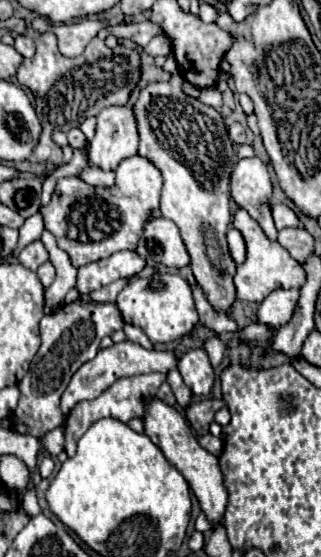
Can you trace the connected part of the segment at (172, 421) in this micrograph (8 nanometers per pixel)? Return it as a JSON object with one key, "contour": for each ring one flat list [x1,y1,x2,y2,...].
{"contour":[[154,398,150,400,150,404,146,406,146,416,142,418,144,420,144,426,146,426,146,436,164,452,166,460,178,468,178,472,186,478,188,486,192,488,194,496,198,498,200,502,200,508,202,512,206,514,208,522,216,526,224,524,224,512,226,512,226,506,228,506,228,492,224,488,224,482,222,482,222,472,220,472,220,466,218,466,218,458,210,452,206,452,196,436,192,434,188,422,184,420,184,416,172,408,172,406,166,406,162,400]]}

